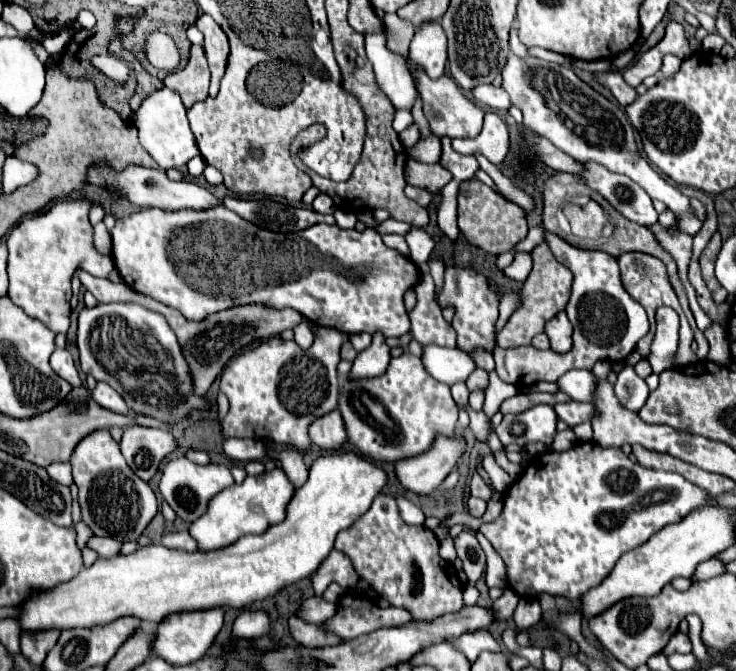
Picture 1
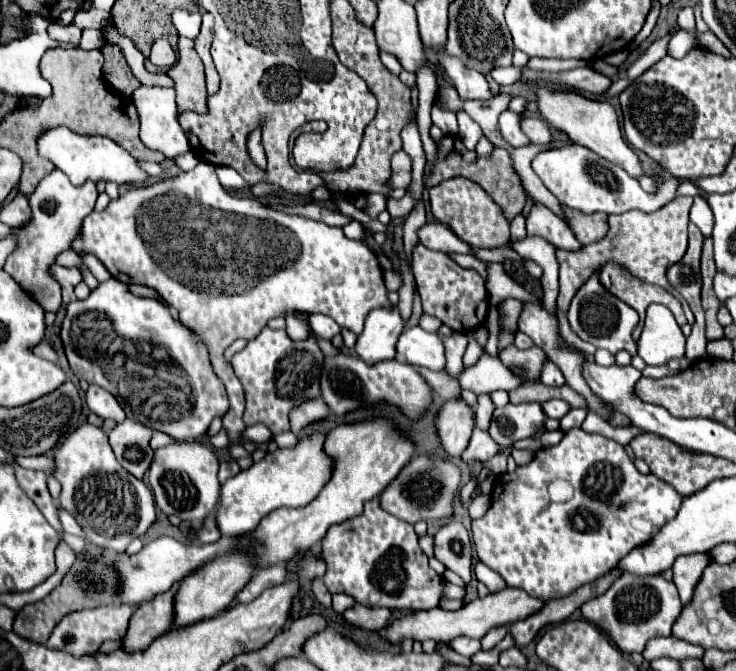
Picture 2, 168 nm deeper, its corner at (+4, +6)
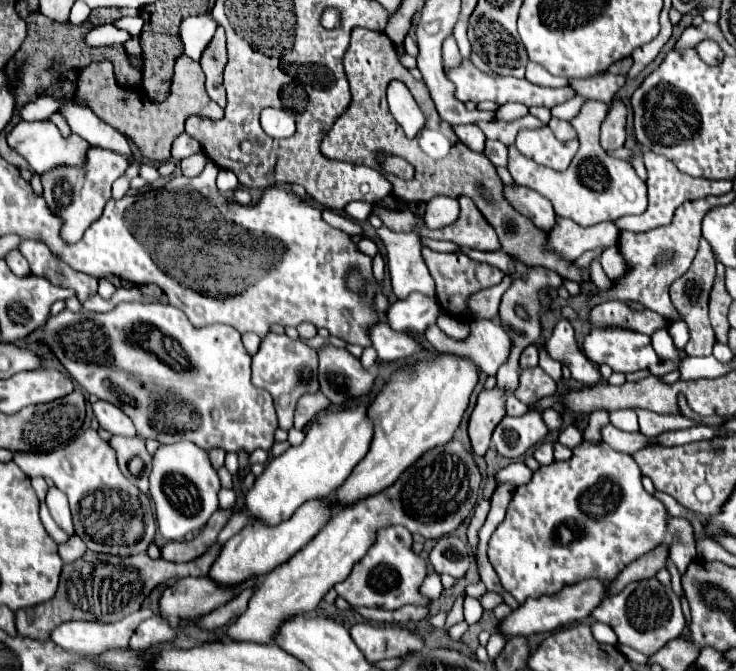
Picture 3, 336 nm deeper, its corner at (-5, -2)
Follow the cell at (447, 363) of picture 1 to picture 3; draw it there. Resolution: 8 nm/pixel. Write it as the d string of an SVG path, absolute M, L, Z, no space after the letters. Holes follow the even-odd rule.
M380 322L370 330L372 330L370 334L372 346L376 348L380 360L386 360L386 362L406 360L412 356L420 356L424 352L424 346L416 338L404 332L392 332L390 326L386 326L386 322Z

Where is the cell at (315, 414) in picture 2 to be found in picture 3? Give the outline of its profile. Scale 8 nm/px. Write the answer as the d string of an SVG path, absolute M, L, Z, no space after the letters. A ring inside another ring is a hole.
M318 392L318 394L306 394L298 400L296 406L296 414L294 414L294 428L304 430L304 426L316 418L316 414L320 414L322 410L330 408L330 400Z

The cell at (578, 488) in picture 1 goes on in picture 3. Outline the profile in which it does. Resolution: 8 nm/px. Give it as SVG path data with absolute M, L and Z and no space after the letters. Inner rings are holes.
M582 440L574 450L572 450L572 458L570 460L564 460L564 462L552 462L548 466L540 466L534 474L532 474L532 480L524 486L518 486L514 490L514 496L508 504L508 510L506 510L506 518L496 526L490 542L488 542L488 558L502 582L502 586L522 604L526 598L540 598L540 596L552 596L556 592L560 592L564 586L570 586L570 584L578 584L582 580L590 580L590 578L596 578L600 580L602 584L610 584L630 562L634 562L636 558L640 558L642 554L654 550L656 546L664 544L670 536L670 528L668 528L668 510L666 506L654 496L654 494L648 494L640 482L642 474L640 474L640 468L638 464L634 462L632 454L626 454L626 452L618 452L614 450L610 444L606 442L590 442L590 440Z

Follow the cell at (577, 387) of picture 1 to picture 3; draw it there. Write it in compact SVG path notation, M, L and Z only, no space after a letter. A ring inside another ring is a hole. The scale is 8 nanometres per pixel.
M540 350L540 368L554 380L558 382L562 378L562 364L558 360L552 360L544 350Z

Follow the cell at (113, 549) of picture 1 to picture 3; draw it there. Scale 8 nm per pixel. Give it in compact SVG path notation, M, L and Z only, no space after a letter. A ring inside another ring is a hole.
M50 488L48 496L46 496L46 504L50 508L50 514L54 518L54 522L70 536L74 536L74 526L72 526L72 516L70 516L70 508L66 502L66 496L58 490L58 488Z

